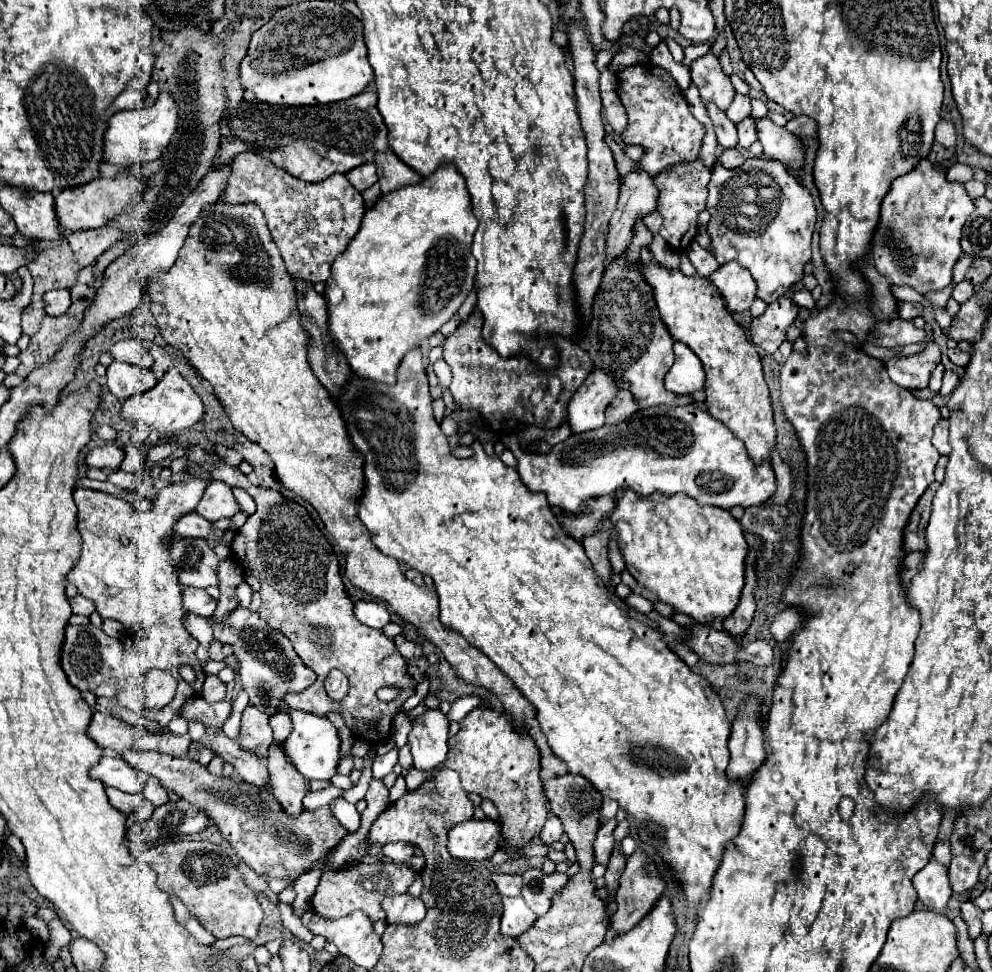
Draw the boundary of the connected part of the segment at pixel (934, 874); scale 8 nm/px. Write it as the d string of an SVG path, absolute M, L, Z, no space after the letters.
M930 859L928 865L918 875L914 875L914 887L918 899L924 903L926 909L932 911L946 909L946 903L952 897L952 889L946 873L948 869L944 865L940 865L936 859Z

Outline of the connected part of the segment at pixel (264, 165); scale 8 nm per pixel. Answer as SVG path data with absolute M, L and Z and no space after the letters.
M240 153L234 157L222 199L232 205L256 203L264 211L288 273L308 283L328 279L336 255L348 247L364 217L364 199L350 185L346 175L336 173L320 183L306 183L256 153Z

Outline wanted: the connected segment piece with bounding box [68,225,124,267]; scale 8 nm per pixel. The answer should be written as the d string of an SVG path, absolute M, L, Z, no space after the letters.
M106 225L98 229L88 229L88 231L74 231L68 235L68 243L80 267L86 267L86 265L92 265L96 257L102 255L112 243L122 239L122 235L124 233L120 229Z

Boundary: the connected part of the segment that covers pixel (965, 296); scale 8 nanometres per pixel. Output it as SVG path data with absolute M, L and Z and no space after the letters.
M962 281L962 283L958 283L958 285L954 287L954 291L952 291L952 299L958 301L958 303L964 303L964 301L968 301L968 299L972 297L972 291L974 291L972 283Z

